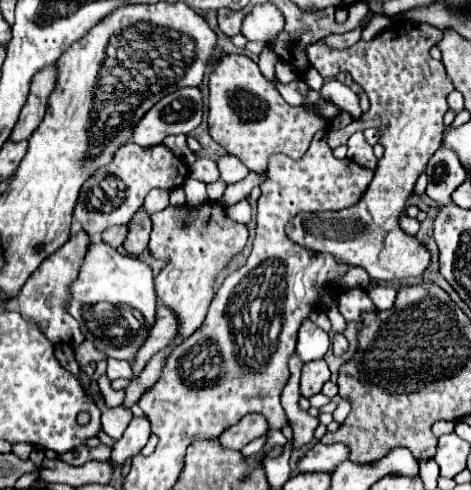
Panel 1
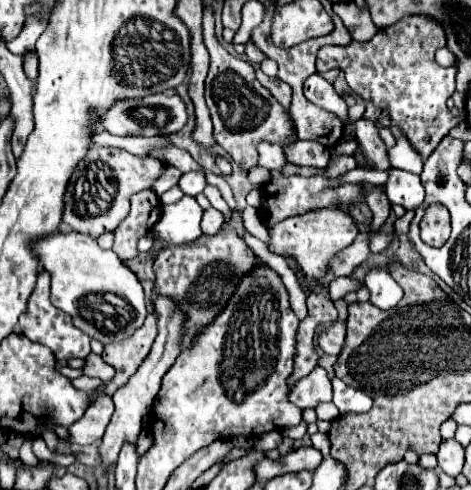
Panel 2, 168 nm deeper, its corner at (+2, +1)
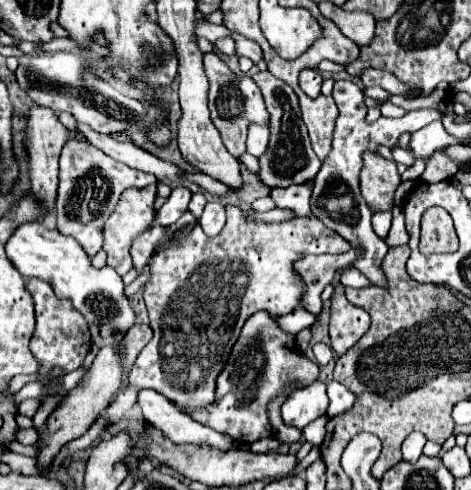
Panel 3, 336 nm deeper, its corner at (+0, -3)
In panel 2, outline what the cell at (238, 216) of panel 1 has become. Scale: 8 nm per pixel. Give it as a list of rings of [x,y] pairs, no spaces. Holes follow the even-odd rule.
[[[216,208],[204,210],[204,216],[202,216],[202,232],[206,236],[208,234],[216,234],[222,228],[222,222],[224,222],[224,216]]]

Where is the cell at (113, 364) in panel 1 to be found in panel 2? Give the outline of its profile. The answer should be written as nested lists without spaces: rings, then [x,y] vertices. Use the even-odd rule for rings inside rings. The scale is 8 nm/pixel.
[[[94,352],[88,354],[82,372],[84,372],[86,376],[90,376],[90,378],[100,378],[102,382],[112,380],[112,374],[114,374],[112,368],[102,360],[102,356],[98,356],[98,354],[94,354]]]

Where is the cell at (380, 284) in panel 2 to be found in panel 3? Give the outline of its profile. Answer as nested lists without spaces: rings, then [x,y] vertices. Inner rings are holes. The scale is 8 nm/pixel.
[[[338,80],[334,84],[334,92],[332,92],[340,116],[336,120],[336,130],[334,130],[334,142],[332,142],[332,152],[328,154],[328,158],[322,162],[322,168],[318,172],[318,176],[314,178],[314,190],[312,190],[312,214],[318,216],[328,228],[336,230],[338,234],[342,234],[342,238],[346,238],[352,246],[360,246],[366,250],[366,254],[362,258],[358,258],[354,262],[354,266],[370,280],[370,284],[386,288],[386,276],[382,272],[382,258],[388,252],[388,244],[376,236],[376,232],[372,230],[370,218],[372,212],[366,206],[364,198],[360,196],[360,188],[358,188],[358,174],[362,168],[362,152],[364,150],[374,150],[376,146],[394,146],[398,142],[398,136],[402,132],[416,132],[420,128],[424,128],[426,124],[440,120],[440,110],[412,110],[402,118],[384,118],[380,116],[376,122],[366,124],[366,106],[364,106],[364,92],[350,80]]]

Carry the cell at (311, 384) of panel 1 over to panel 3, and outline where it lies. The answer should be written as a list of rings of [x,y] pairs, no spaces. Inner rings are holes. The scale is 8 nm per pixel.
[[[316,380],[314,384],[294,390],[286,402],[282,404],[282,418],[286,424],[304,428],[306,424],[314,422],[316,418],[324,416],[328,410],[328,396],[326,396],[326,384]]]

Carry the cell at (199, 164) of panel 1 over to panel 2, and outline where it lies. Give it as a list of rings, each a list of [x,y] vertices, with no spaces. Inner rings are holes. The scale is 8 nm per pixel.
[[[186,172],[180,182],[178,182],[178,188],[186,194],[186,196],[196,196],[204,190],[206,186],[206,180],[204,180],[204,174],[202,172]]]

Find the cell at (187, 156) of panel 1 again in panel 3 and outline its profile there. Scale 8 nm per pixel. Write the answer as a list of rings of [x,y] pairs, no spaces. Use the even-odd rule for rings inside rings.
[[[32,104],[28,110],[28,118],[26,118],[26,128],[24,128],[24,150],[26,150],[26,162],[28,162],[28,174],[30,174],[30,182],[32,182],[32,190],[34,196],[48,208],[48,212],[54,208],[54,198],[56,198],[56,188],[58,188],[58,156],[60,150],[66,146],[66,140],[70,140],[72,136],[76,140],[86,142],[86,136],[78,130],[68,130],[56,116],[54,110]]]

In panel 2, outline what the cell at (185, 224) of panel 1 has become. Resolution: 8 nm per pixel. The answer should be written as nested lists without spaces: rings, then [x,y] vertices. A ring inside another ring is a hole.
[[[160,298],[160,302],[156,302],[156,312],[158,312],[158,330],[160,332],[158,332],[158,338],[156,338],[150,354],[140,364],[136,374],[126,382],[126,386],[122,386],[112,396],[116,410],[114,410],[114,416],[108,424],[104,436],[102,436],[102,442],[98,446],[98,454],[102,458],[102,468],[104,468],[106,474],[108,474],[108,468],[118,462],[118,454],[120,454],[122,446],[126,442],[134,444],[138,440],[138,434],[142,430],[142,418],[152,410],[154,398],[160,390],[160,380],[180,354],[180,322],[184,322],[184,314],[176,314],[176,310],[172,310],[172,306],[168,306],[166,298]]]

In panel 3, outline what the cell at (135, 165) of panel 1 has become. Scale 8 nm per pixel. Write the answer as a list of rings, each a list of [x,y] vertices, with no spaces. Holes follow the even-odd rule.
[[[70,140],[60,154],[60,184],[58,184],[58,230],[76,238],[82,248],[94,256],[102,248],[102,222],[110,218],[118,198],[126,188],[144,188],[148,184],[156,184],[156,176],[134,170],[96,146],[88,142]]]

